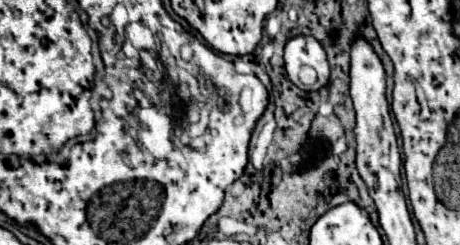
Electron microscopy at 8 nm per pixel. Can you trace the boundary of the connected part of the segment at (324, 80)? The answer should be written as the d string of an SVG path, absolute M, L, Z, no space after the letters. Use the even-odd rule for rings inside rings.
M296 36L290 38L286 48L284 48L284 62L286 62L286 72L292 84L306 92L316 92L328 84L330 78L330 66L326 52L322 44L314 36ZM302 66L312 66L318 72L318 80L312 86L304 86L298 78L298 72Z

